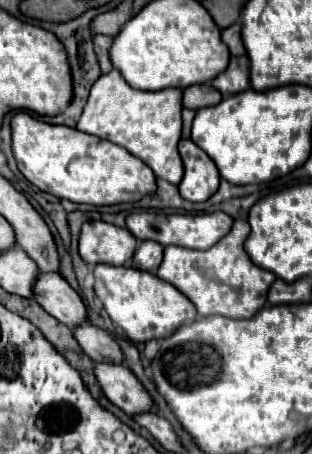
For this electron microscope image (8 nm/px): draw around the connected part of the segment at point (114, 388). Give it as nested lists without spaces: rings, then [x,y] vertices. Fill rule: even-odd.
[[[94,363],[94,375],[102,393],[124,413],[142,413],[152,409],[152,399],[136,375],[116,363]]]

